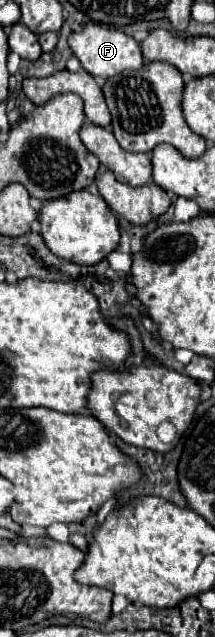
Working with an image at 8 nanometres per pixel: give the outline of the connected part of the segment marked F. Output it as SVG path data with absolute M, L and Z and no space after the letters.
M87 23L83 33L73 33L69 37L69 45L71 45L75 57L81 61L83 69L99 79L109 79L115 73L121 73L125 69L137 71L137 69L143 69L143 65L145 65L141 45L133 37L129 37L117 29L101 27L99 23Z

